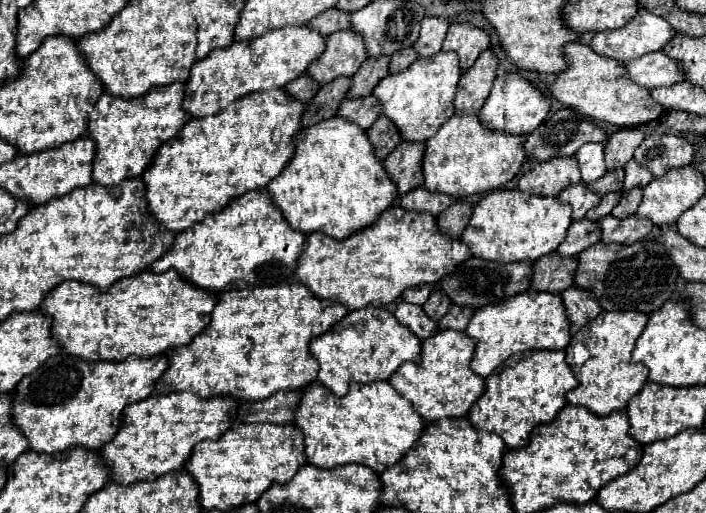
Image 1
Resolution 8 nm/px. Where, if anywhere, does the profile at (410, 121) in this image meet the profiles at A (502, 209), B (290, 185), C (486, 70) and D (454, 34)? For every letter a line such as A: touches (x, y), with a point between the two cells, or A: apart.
A: apart
B: apart
C: touches (456, 93)
D: touches (457, 55)

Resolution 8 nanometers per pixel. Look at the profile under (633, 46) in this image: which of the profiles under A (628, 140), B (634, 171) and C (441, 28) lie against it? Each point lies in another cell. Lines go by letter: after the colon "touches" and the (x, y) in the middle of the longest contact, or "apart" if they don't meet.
A: apart
B: apart
C: apart

